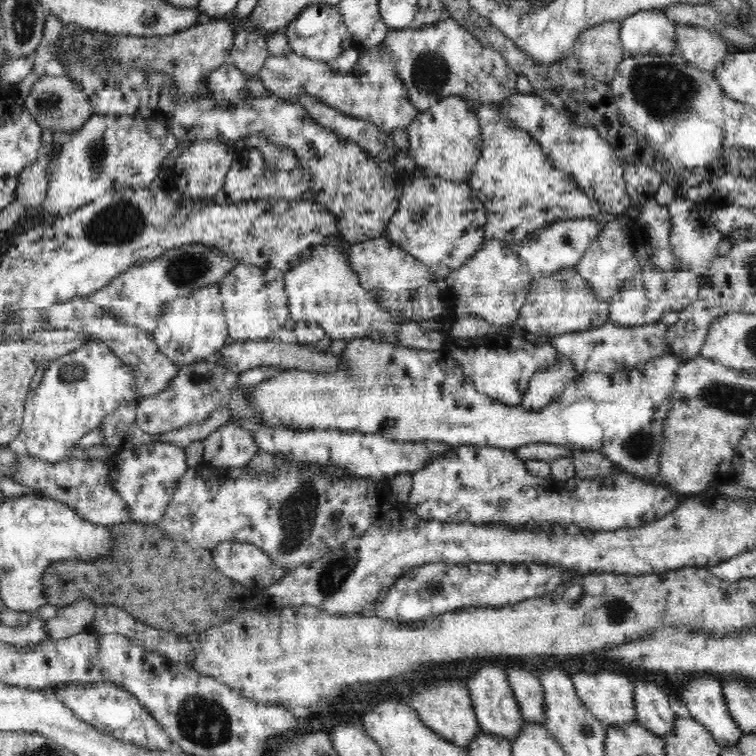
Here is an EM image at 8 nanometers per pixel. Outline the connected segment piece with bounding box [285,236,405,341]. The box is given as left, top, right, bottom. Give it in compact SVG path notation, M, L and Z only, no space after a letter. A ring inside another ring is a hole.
M340 236L320 244L308 260L298 263L285 274L285 291L288 295L290 318L295 321L311 319L318 323L326 335L333 340L348 341L367 336L368 331L389 332L397 334L397 328L405 321L403 311L390 312L381 307L377 296L365 290L359 282L352 265L345 256L345 245Z

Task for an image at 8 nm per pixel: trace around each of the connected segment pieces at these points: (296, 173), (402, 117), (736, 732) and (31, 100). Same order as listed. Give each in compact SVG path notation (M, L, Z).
M244 148L237 152L236 158L224 179L222 188L212 198L216 204L238 204L244 200L294 200L299 199L304 192L311 190L311 172L305 166L296 166L294 170L271 170L267 168L263 154L257 148Z
M378 45L360 54L354 68L345 75L333 73L324 61L312 60L294 52L284 56L269 54L260 69L259 78L271 95L285 100L307 94L345 115L372 122L384 132L392 133L396 128L406 128L420 112L408 99L404 81L396 75L394 63L384 50L384 45Z
M692 676L680 693L690 715L708 730L718 745L737 748L743 733L732 719L723 693L723 683L718 678Z
M44 74L32 84L32 90L25 100L25 108L38 121L42 128L54 132L75 132L94 114L88 95L82 92L81 86L70 76L54 76Z

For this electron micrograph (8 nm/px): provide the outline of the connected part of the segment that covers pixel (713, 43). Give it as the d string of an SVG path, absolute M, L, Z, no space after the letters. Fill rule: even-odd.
M676 25L676 41L677 53L704 72L713 73L728 54L725 39L707 28Z

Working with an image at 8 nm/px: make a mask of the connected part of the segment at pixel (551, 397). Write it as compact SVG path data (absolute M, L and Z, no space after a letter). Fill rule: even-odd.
M558 354L555 363L542 367L531 376L528 390L521 405L526 411L538 412L554 402L566 388L567 382L578 375L574 363L566 356Z

